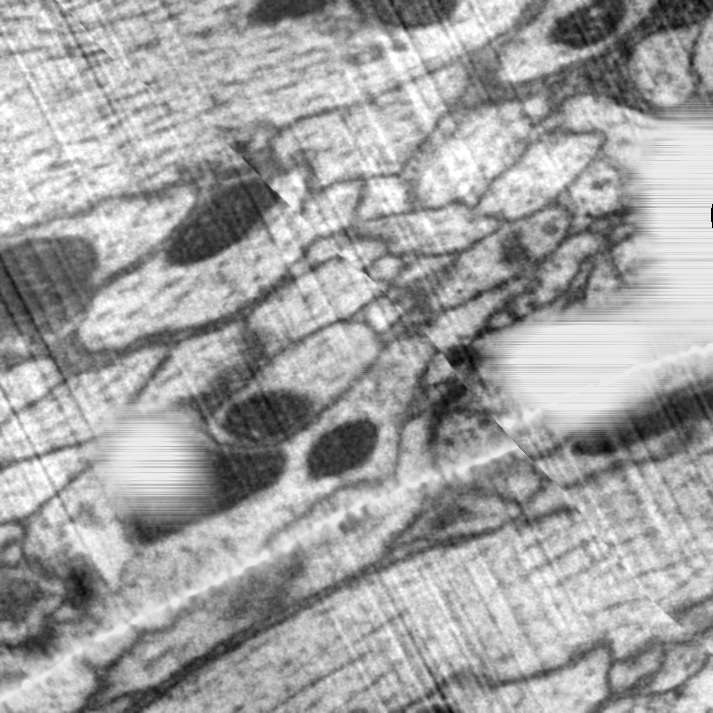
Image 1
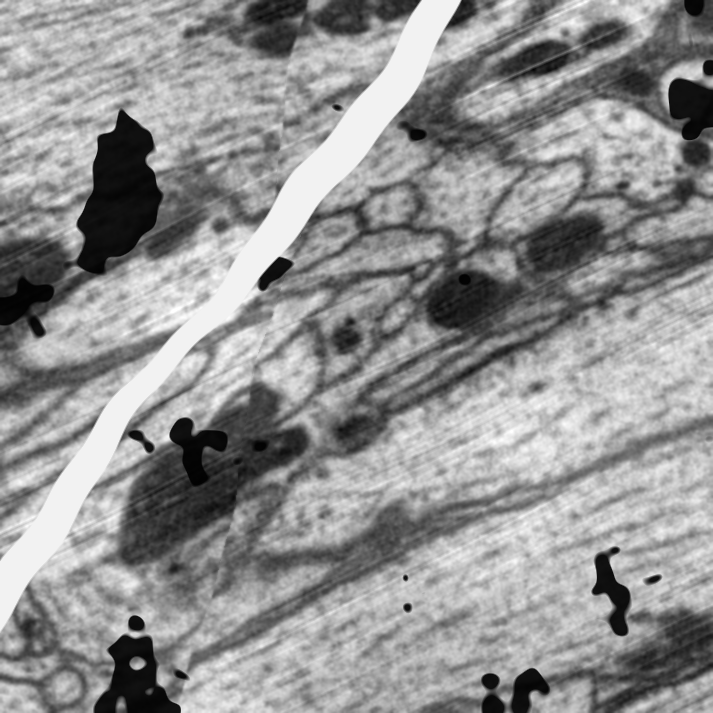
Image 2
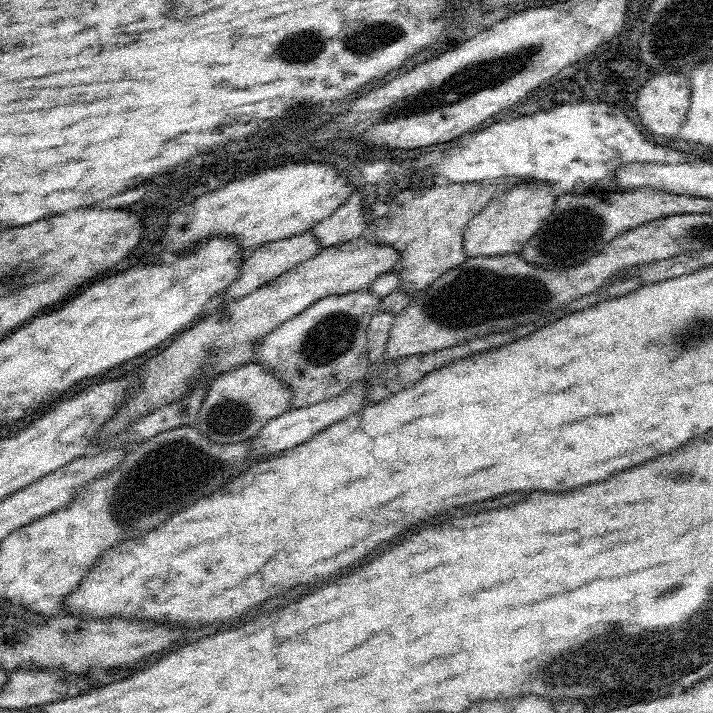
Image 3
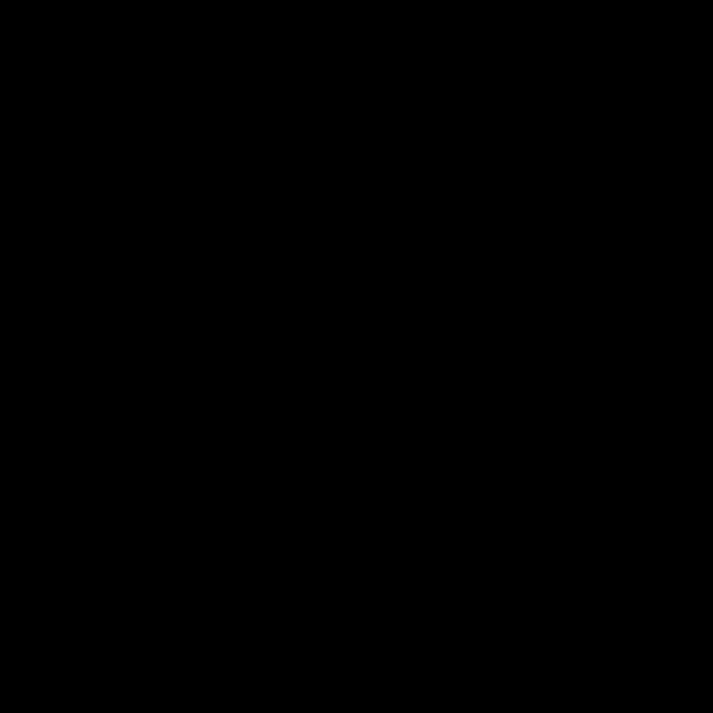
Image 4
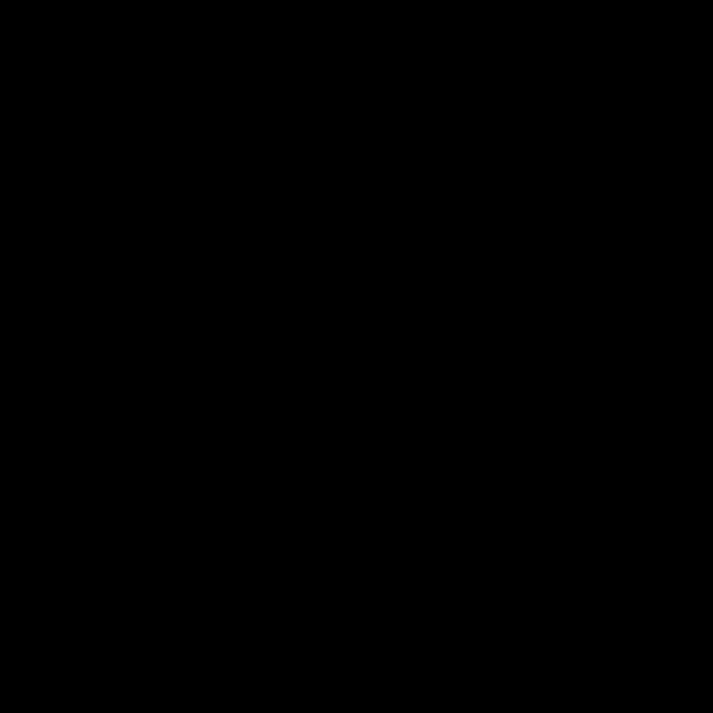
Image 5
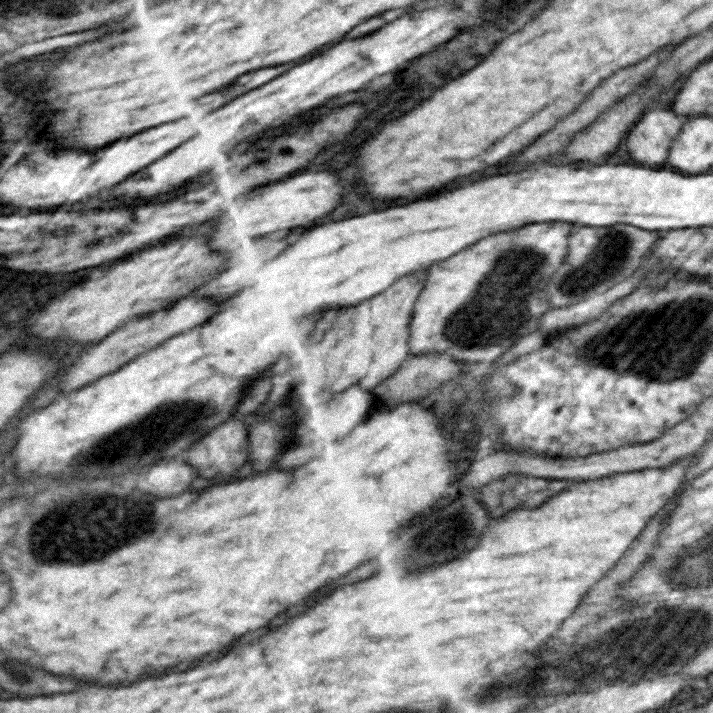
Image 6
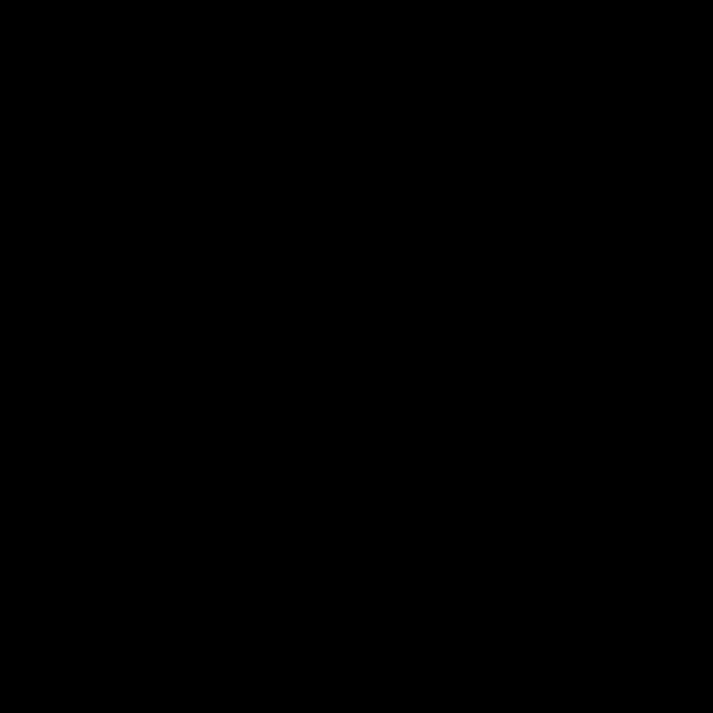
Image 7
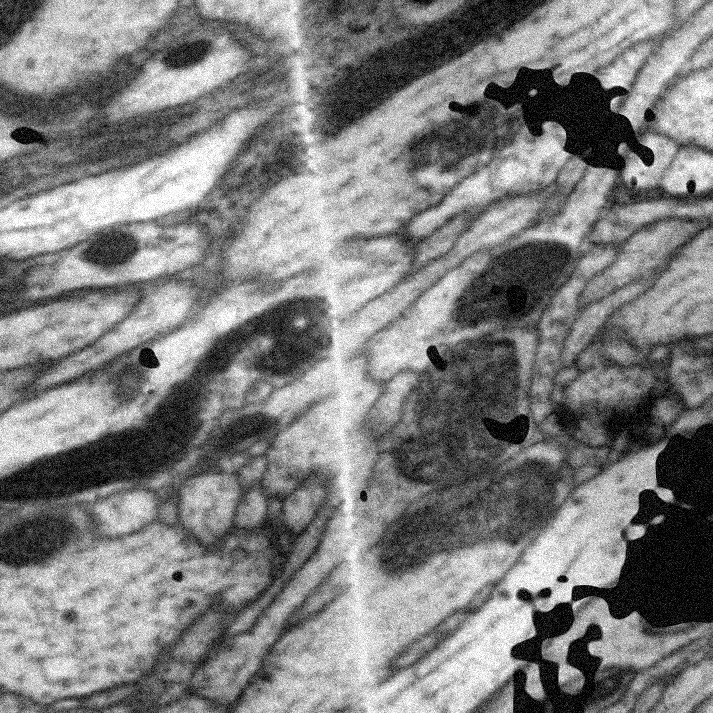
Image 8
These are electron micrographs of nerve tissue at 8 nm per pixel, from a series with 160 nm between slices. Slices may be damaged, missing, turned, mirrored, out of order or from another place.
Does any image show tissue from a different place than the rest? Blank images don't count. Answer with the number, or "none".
none

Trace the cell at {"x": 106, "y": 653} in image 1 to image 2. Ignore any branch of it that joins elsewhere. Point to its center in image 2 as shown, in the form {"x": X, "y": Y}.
{"x": 64, "y": 688}

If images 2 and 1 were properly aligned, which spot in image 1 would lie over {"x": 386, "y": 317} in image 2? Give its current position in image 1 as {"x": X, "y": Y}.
{"x": 374, "y": 333}

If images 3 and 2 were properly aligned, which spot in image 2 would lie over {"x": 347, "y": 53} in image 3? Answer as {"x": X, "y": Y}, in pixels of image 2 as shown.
{"x": 331, "y": 28}

